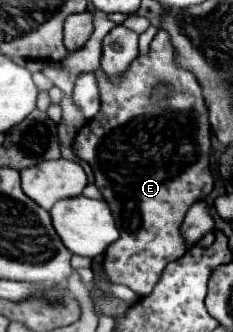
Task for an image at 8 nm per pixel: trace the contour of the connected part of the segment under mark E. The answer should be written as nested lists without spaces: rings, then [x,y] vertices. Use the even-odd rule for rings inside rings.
[[[158,30],[150,44],[150,52],[146,56],[138,56],[122,76],[114,78],[112,84],[104,84],[104,72],[100,68],[94,74],[100,88],[100,112],[80,128],[74,152],[90,164],[96,186],[110,204],[120,230],[120,238],[110,244],[104,256],[104,270],[110,282],[124,284],[140,296],[148,296],[158,284],[166,264],[184,256],[186,246],[180,236],[180,224],[190,206],[206,198],[214,184],[210,174],[212,140],[208,108],[202,102],[202,88],[196,76],[190,70],[178,68],[174,46],[170,46],[170,34],[166,34],[166,30]],[[158,82],[174,86],[176,92],[164,100],[156,100],[152,92]]]

